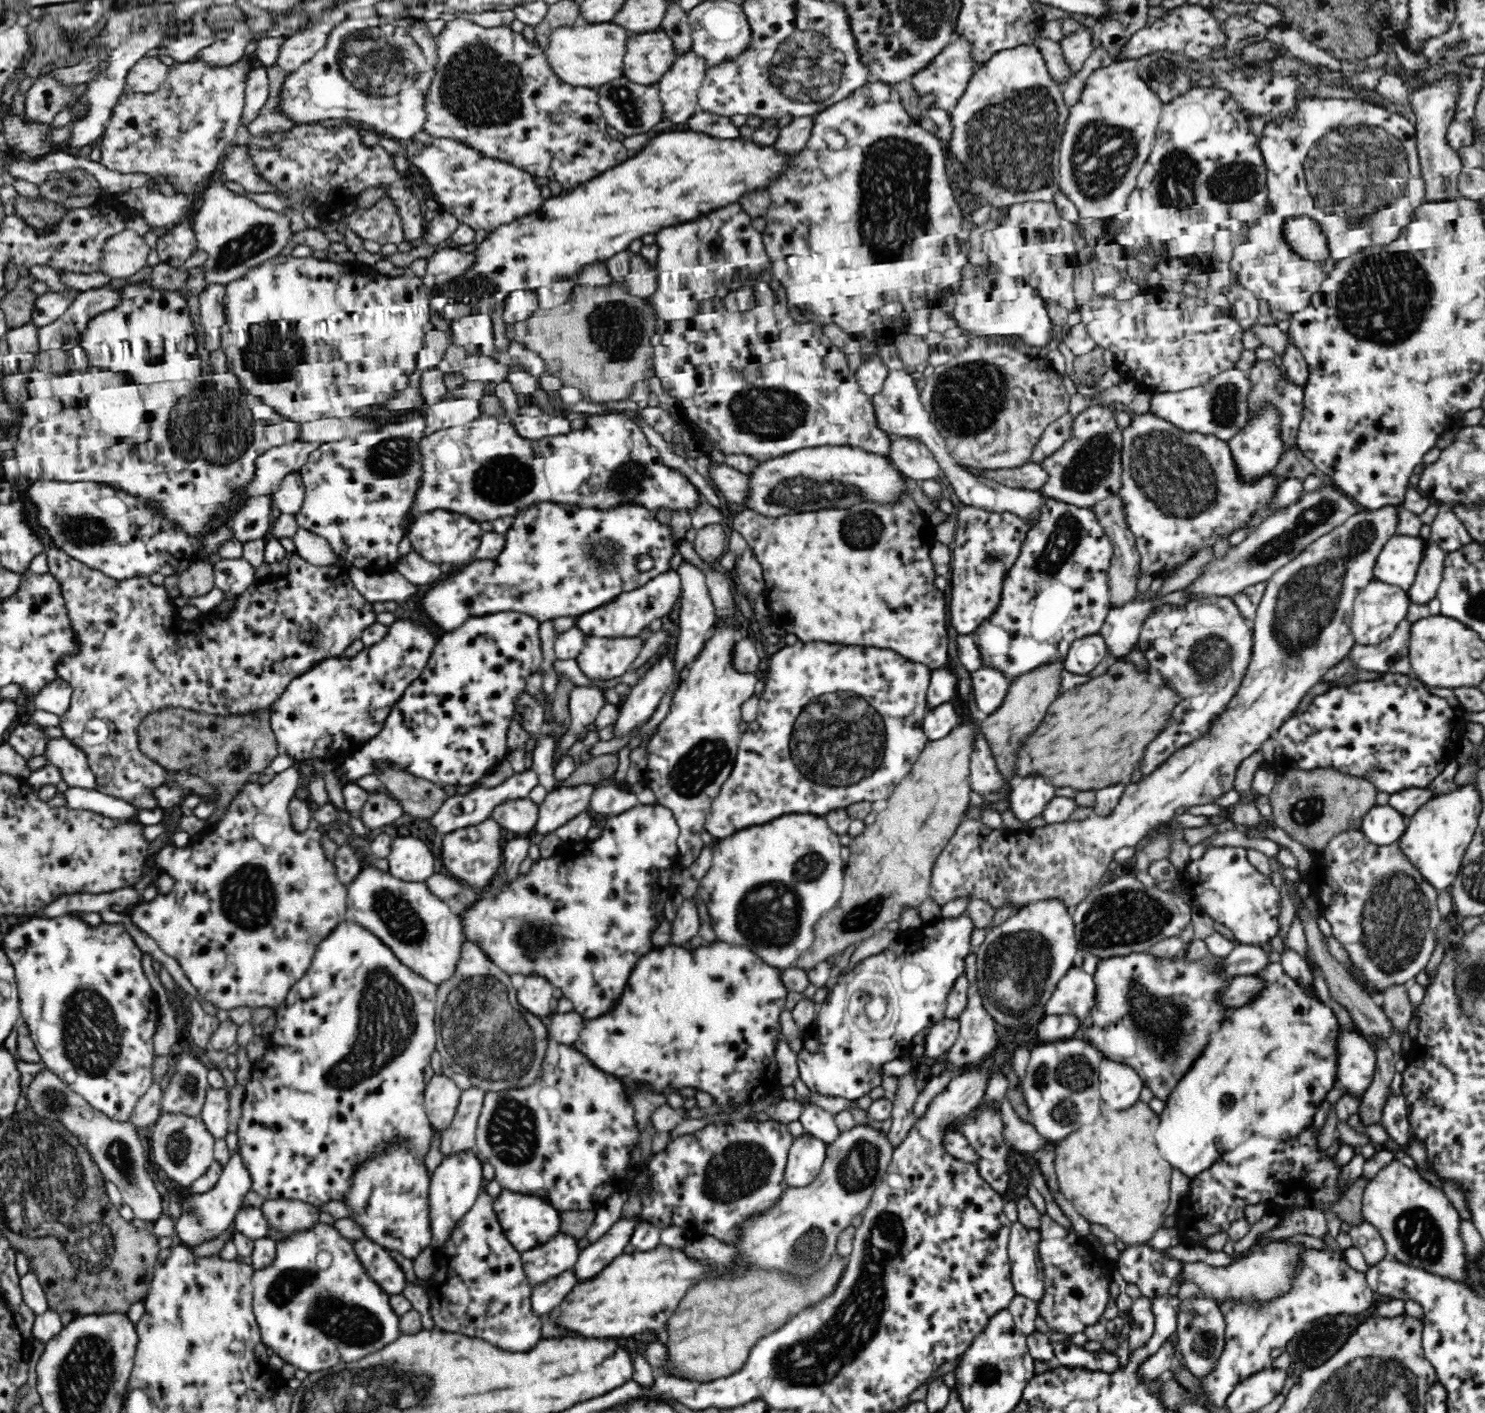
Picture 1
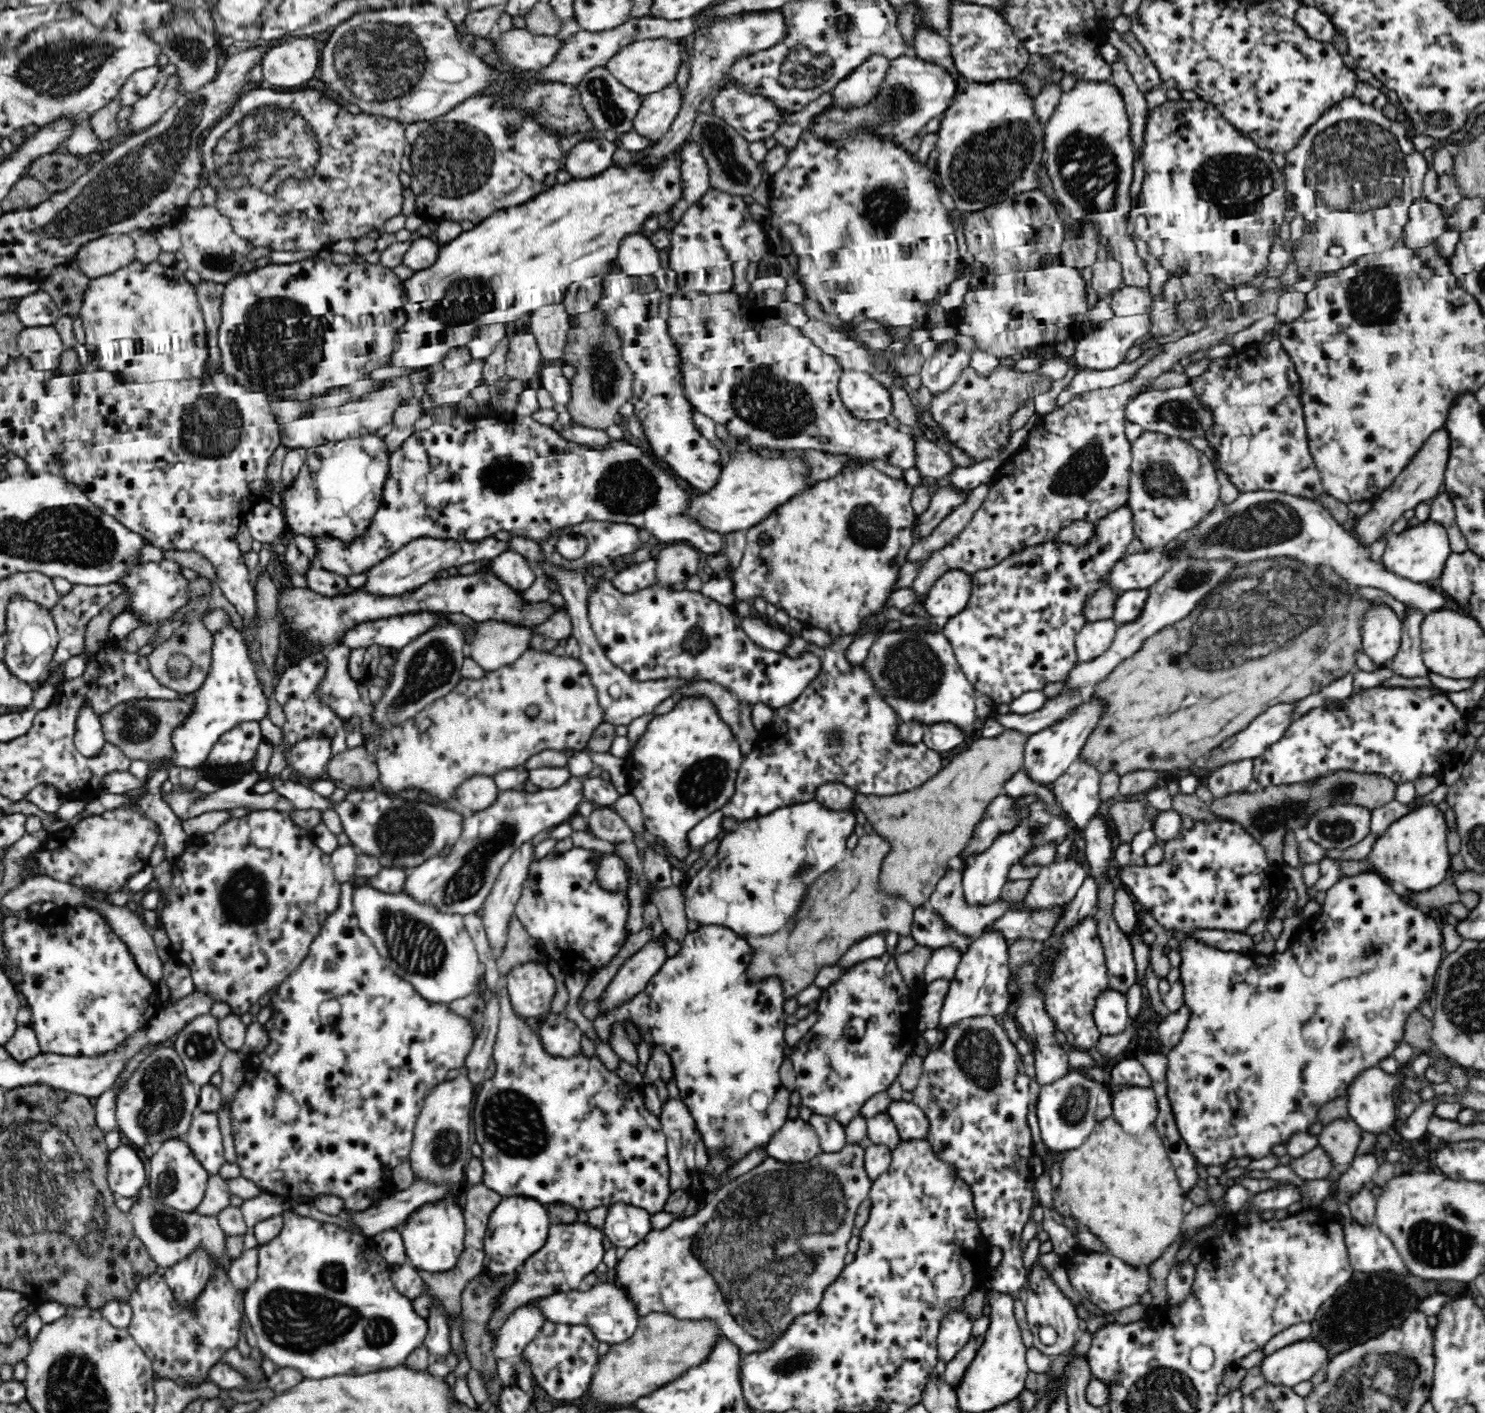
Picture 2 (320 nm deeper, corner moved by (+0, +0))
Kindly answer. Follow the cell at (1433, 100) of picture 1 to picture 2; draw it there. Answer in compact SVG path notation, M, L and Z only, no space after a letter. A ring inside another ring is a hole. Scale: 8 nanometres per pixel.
M1422 195L1422 198L1416 199L1410 206L1409 217L1410 222L1406 225L1406 238L1403 242L1409 247L1419 247L1444 234L1449 216L1442 205Z

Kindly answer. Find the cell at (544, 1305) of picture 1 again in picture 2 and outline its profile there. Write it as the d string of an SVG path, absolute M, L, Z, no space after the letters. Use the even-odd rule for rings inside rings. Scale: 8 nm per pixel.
M534 1301L516 1308L498 1330L494 1341L495 1358L508 1359L523 1355L523 1351L538 1337L549 1322L541 1306Z

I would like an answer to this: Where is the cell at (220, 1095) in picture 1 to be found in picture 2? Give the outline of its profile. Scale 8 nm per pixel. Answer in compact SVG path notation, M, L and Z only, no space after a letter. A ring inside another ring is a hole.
M201 1111L191 1118L185 1140L201 1159L209 1175L220 1172L224 1163L224 1142L217 1111Z

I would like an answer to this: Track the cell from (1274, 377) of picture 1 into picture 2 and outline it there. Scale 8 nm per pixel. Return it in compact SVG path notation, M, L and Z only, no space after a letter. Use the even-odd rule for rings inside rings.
M1274 336L1267 344L1256 343L1233 355L1214 359L1213 366L1198 378L1190 379L1190 386L1201 397L1204 405L1214 413L1214 428L1206 440L1216 450L1215 467L1221 469L1239 492L1277 490L1301 497L1315 498L1325 490L1320 473L1308 448L1305 418L1300 401L1301 381L1295 365L1281 341Z

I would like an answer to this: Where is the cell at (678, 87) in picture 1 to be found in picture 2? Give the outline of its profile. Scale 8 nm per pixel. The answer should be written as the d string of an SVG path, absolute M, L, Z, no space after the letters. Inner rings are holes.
M674 81L659 91L641 97L641 109L634 118L635 130L638 134L656 142L670 131L681 109L683 94L680 85Z

